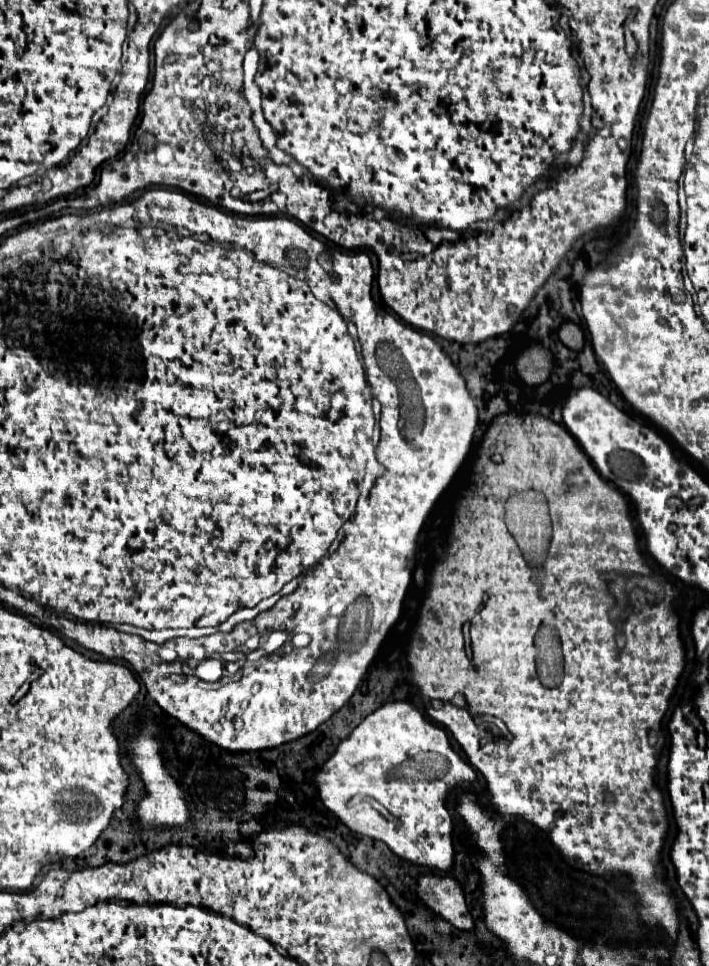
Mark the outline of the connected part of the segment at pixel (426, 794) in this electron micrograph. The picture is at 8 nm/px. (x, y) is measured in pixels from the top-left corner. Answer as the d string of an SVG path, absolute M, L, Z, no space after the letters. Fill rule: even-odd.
M407 700L389 702L377 708L373 714L369 714L351 732L351 736L345 738L337 746L335 754L329 758L329 762L325 762L323 770L315 776L315 782L319 788L319 796L323 804L327 806L327 810L331 810L353 832L359 832L373 840L381 840L399 858L411 864L427 866L435 870L453 868L453 858L455 858L455 848L451 842L453 840L453 814L447 808L447 798L453 790L457 790L465 782L475 784L477 774L453 750L447 732L439 728L437 724L429 722L429 718L423 716L415 704ZM407 764L409 764L409 770L413 770L413 774L405 772Z

